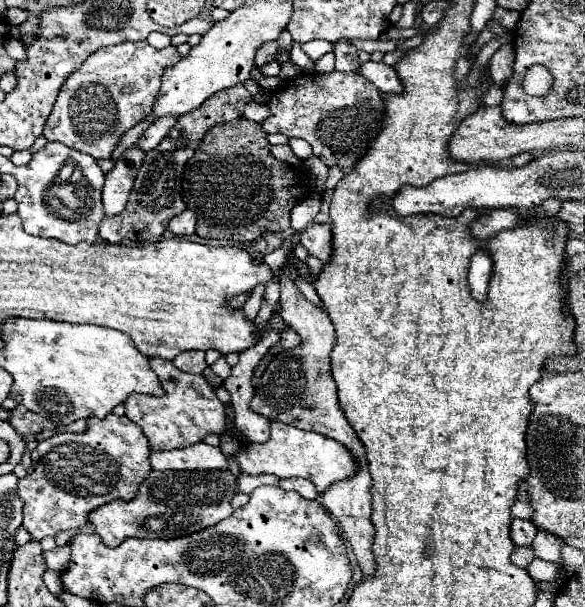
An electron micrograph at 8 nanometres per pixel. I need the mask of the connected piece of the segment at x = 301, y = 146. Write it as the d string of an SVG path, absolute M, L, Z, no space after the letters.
M290 138L290 140L288 140L288 144L290 144L290 148L294 150L294 154L296 154L300 160L308 160L308 158L312 156L312 148L310 148L310 144L308 144L306 140Z

